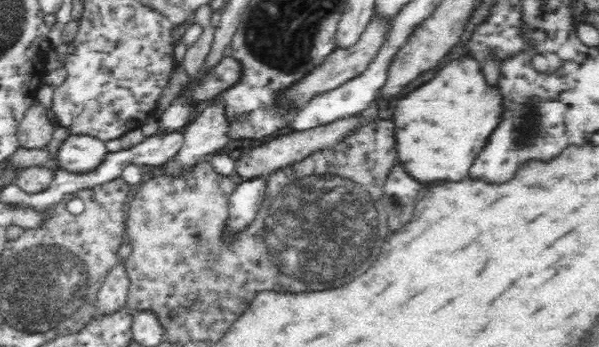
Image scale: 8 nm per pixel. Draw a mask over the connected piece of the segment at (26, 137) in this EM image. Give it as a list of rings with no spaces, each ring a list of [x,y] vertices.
[[[35,99],[17,126],[16,136],[19,147],[23,149],[45,148],[52,139],[55,125],[49,110]]]

